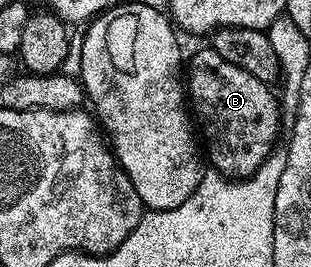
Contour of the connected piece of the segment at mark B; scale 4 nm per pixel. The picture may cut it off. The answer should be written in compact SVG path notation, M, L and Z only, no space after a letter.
M205 45L205 48L202 51L197 51L193 56L188 56L187 59L187 99L191 104L191 111L194 116L197 115L201 118L201 123L205 126L205 135L209 138L209 159L214 168L220 171L222 175L226 177L248 177L253 175L259 168L261 168L262 161L265 160L266 157L273 151L273 148L278 146L279 139L277 139L277 134L283 131L282 120L281 120L281 105L278 99L278 96L275 94L275 91L272 91L270 84L266 82L264 79L260 79L259 77L255 77L251 73L247 71L247 69L243 69L239 65L232 63L231 61L224 59L219 55L219 53L215 53L212 49L212 46Z

